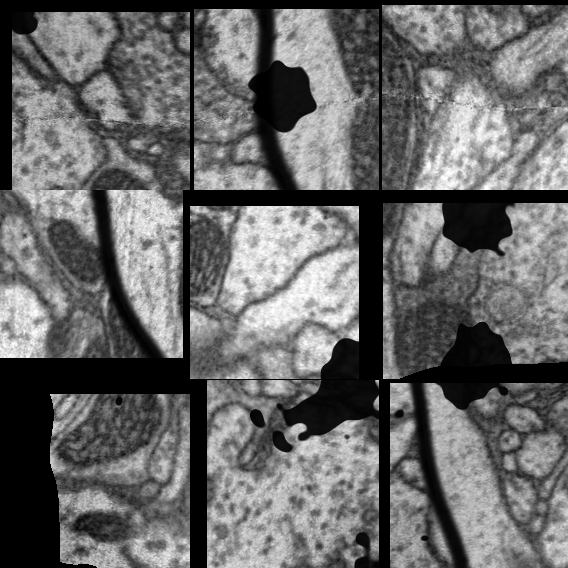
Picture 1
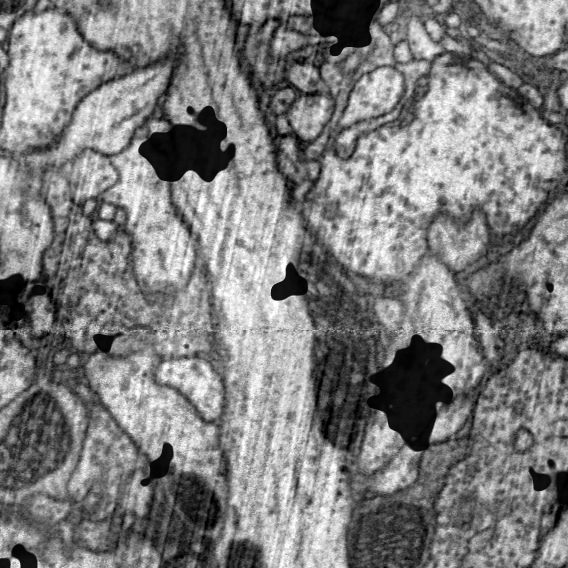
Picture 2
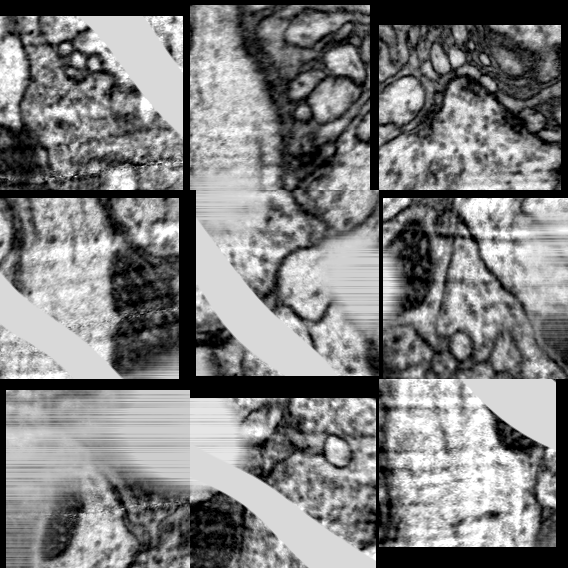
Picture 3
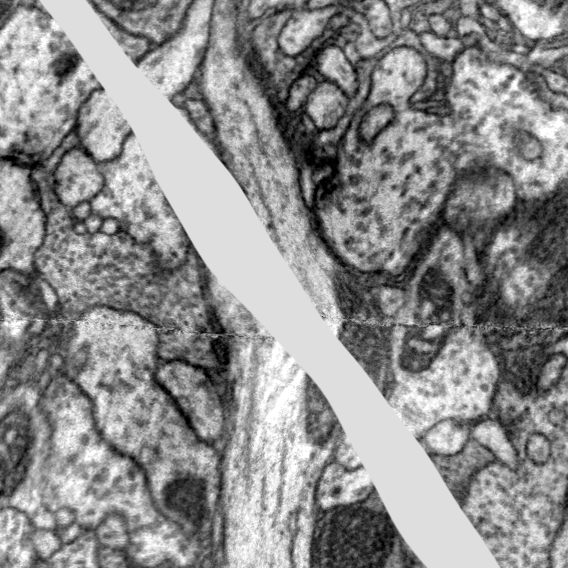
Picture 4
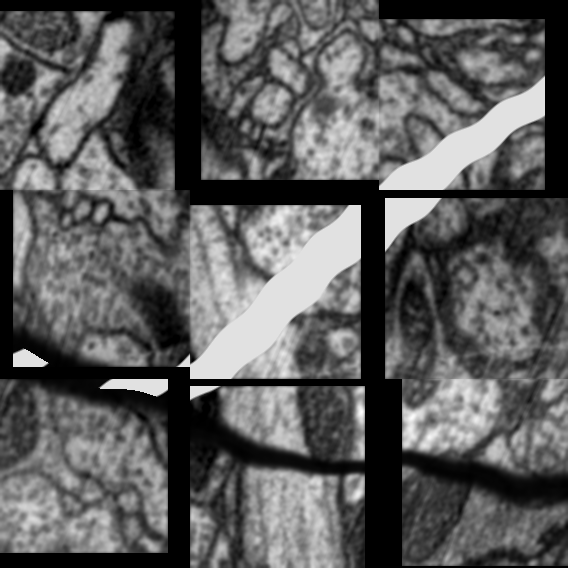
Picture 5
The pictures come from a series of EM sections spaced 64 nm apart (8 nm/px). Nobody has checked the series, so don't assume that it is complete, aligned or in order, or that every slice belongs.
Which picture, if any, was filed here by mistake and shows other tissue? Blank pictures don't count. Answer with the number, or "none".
none

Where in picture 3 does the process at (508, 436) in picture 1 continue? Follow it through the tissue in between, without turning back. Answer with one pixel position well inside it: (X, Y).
(303, 85)

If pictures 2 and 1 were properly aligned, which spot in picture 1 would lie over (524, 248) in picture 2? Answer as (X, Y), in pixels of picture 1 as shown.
(562, 20)

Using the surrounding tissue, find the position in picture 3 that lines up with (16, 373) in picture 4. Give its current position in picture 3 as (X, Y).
(412, 203)

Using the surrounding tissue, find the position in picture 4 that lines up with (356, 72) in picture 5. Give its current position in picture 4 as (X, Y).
(416, 89)

